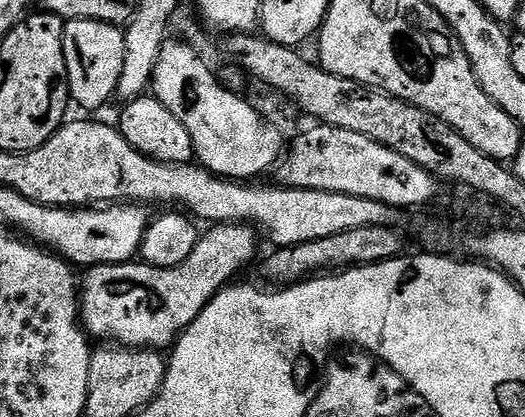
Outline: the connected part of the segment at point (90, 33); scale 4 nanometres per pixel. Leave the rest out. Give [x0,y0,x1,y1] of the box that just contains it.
[63,21,125,109]

